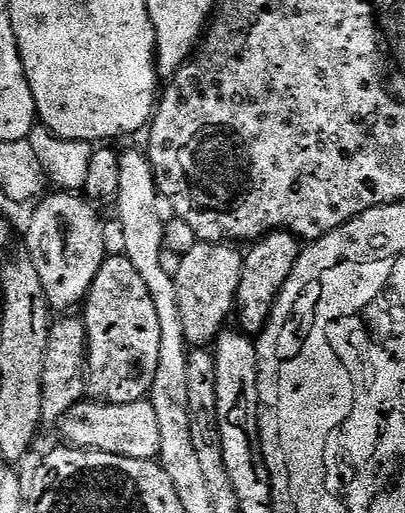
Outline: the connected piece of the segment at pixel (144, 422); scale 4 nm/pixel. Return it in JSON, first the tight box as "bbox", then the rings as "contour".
{"bbox":[61,399,163,460],"contour":[[[149,399],[131,404],[83,402],[61,421],[62,436],[67,445],[78,450],[93,450],[104,454],[116,454],[124,458],[154,460],[163,451],[160,418]]]}

